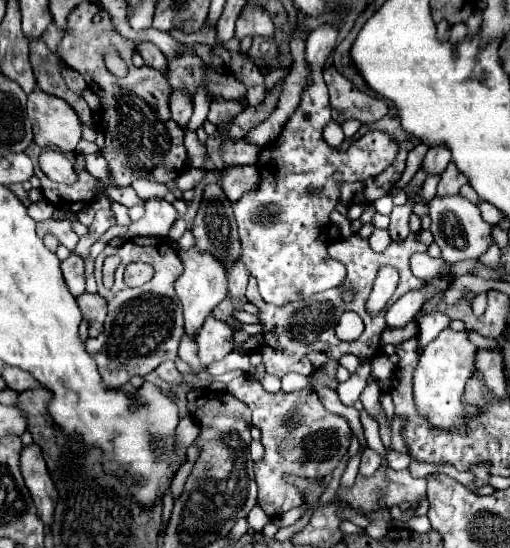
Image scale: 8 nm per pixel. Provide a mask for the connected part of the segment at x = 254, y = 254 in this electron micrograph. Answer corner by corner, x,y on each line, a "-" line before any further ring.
319,26
307,38
305,60
309,64
309,82
301,92
301,102
283,126
279,138
259,152
259,186
233,202
243,246
241,258
257,278
263,300
275,306
309,298
343,282
347,274
345,266
327,254
329,216
339,204
339,188
341,184
359,182
383,172
397,154
397,142
379,130
357,138
347,152
323,140
329,96
321,72
329,52
335,48
335,38
337,30
333,26

